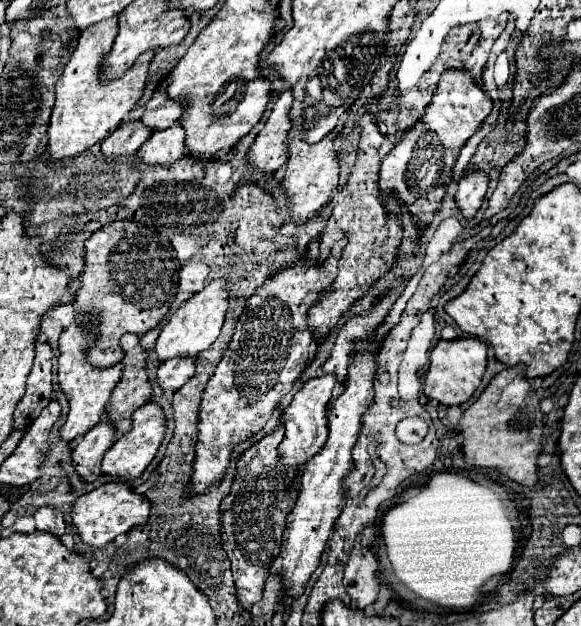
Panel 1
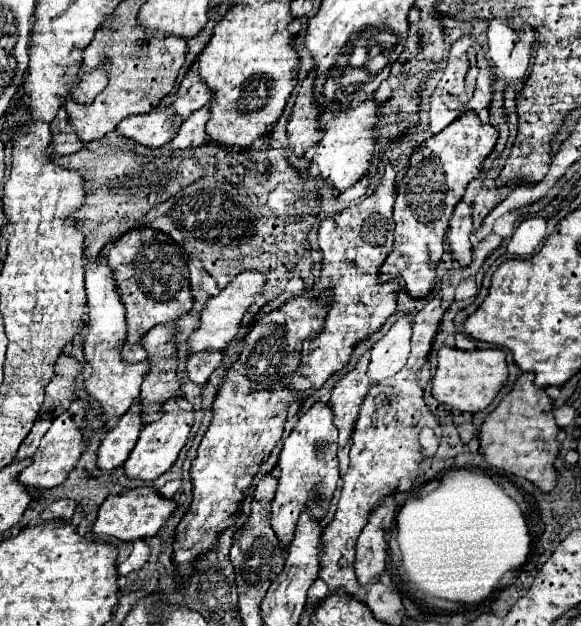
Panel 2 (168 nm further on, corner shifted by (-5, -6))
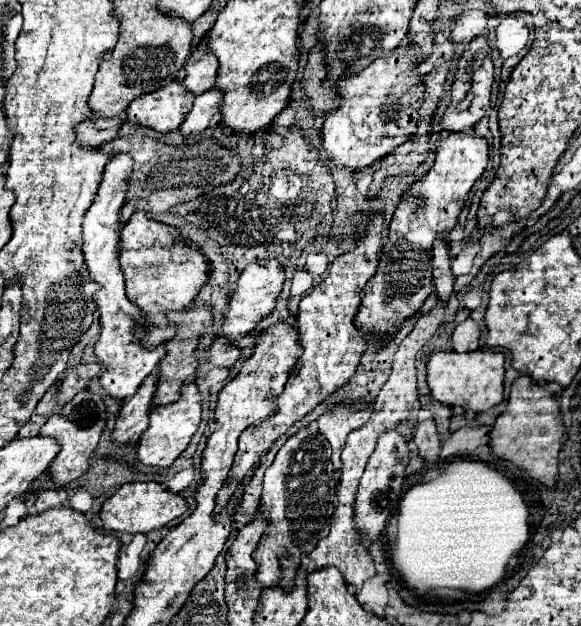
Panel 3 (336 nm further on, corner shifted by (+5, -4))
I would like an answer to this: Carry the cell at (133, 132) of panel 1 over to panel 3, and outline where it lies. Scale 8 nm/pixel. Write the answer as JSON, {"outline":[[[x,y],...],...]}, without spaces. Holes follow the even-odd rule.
{"outline":[[[171,82],[153,94],[139,96],[127,108],[127,120],[167,134],[177,130],[193,106],[195,96],[179,82]]]}

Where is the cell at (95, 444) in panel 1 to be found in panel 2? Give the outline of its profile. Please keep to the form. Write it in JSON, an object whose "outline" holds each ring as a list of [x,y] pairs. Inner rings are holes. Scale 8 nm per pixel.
{"outline":[[[137,400],[133,408],[121,416],[119,424],[111,428],[105,436],[105,440],[99,446],[99,468],[109,472],[117,466],[123,466],[123,462],[129,458],[131,450],[135,448],[135,442],[139,438],[139,432],[143,428],[141,422],[141,402]]]}

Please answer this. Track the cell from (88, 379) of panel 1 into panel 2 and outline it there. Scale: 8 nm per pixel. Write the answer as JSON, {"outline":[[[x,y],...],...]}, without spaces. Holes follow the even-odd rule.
{"outline":[[[97,256],[89,262],[89,272],[85,276],[85,288],[87,288],[87,314],[89,314],[89,320],[87,320],[89,332],[85,336],[85,358],[93,368],[93,376],[85,380],[85,390],[103,408],[103,414],[99,416],[99,420],[115,422],[139,398],[141,382],[151,372],[151,364],[149,362],[129,364],[121,358],[121,348],[127,338],[125,306],[119,296],[119,288],[115,284],[113,270],[111,270],[107,258]]]}

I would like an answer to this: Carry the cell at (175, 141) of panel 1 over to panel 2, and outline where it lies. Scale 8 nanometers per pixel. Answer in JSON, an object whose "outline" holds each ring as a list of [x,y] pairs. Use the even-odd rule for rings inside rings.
{"outline":[[[211,104],[203,106],[201,110],[193,112],[181,126],[179,134],[171,140],[171,148],[173,150],[183,150],[183,148],[195,148],[199,144],[203,144],[207,140],[207,132],[205,132],[205,124],[211,116]]]}

